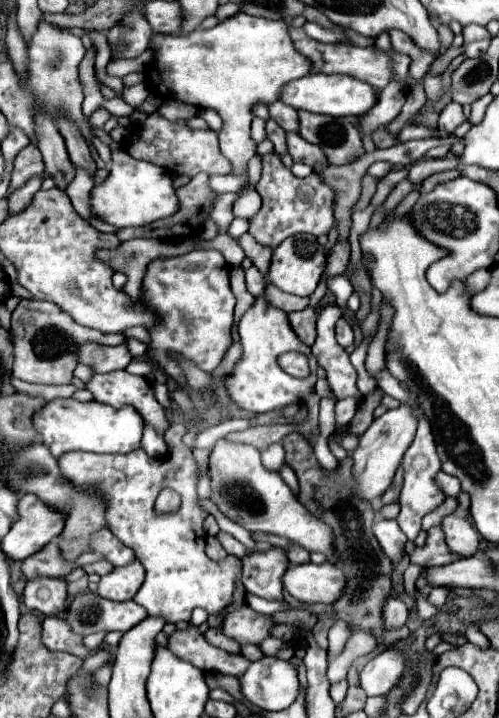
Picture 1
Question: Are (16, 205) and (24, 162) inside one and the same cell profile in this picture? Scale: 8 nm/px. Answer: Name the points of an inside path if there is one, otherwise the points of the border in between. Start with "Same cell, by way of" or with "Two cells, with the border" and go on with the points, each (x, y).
Two cells, with the border (8, 194), (14, 193), (14, 190), (21, 188), (33, 175), (44, 174)

